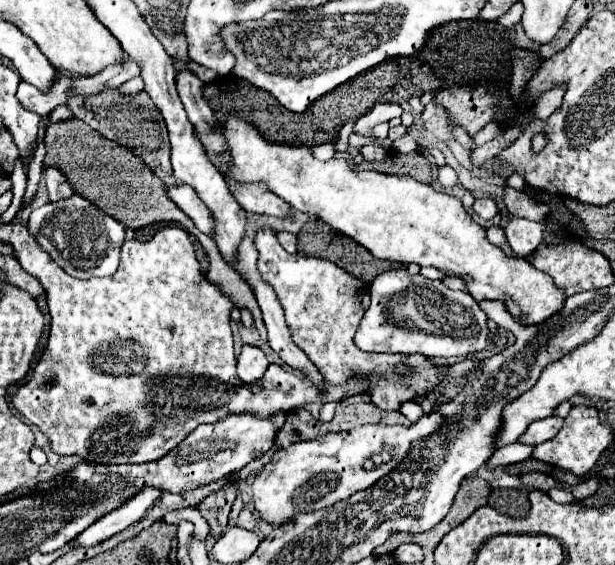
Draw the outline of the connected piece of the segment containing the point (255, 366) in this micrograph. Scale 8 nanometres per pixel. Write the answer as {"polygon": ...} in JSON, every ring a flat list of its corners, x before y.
{"polygon":[[243,345,237,359,237,377,243,381,259,381,267,369,269,361,259,347]]}

